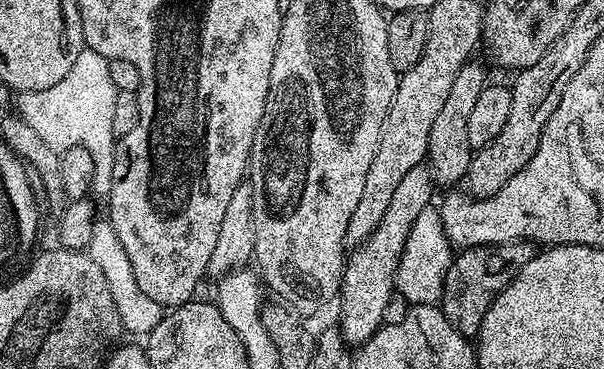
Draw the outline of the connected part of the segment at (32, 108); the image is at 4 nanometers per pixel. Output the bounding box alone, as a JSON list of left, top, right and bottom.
[16,49,118,192]

